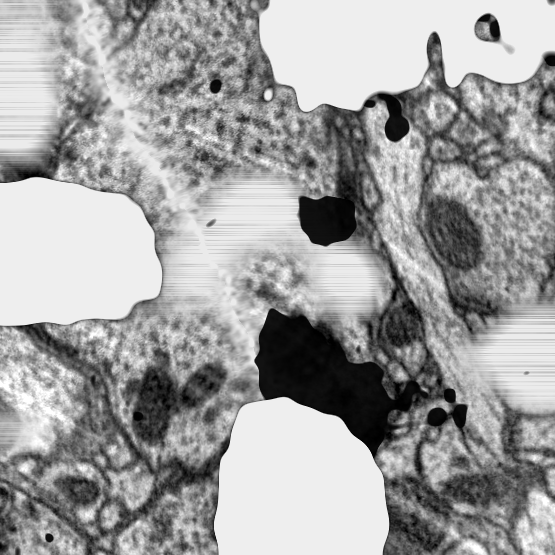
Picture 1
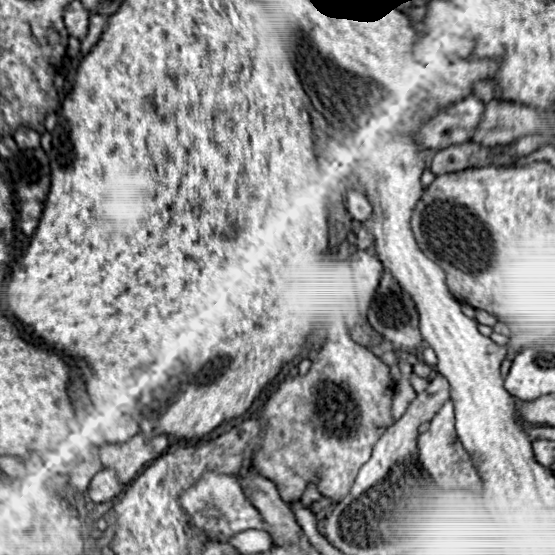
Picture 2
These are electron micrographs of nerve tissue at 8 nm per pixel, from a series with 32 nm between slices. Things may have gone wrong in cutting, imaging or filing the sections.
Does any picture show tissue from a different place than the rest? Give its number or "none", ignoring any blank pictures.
none

